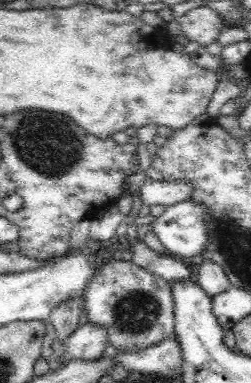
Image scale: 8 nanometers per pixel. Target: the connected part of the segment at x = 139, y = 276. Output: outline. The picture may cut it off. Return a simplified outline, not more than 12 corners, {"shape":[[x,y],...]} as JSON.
{"shape":[[107,263],[81,300],[119,354],[174,333],[171,285]]}

